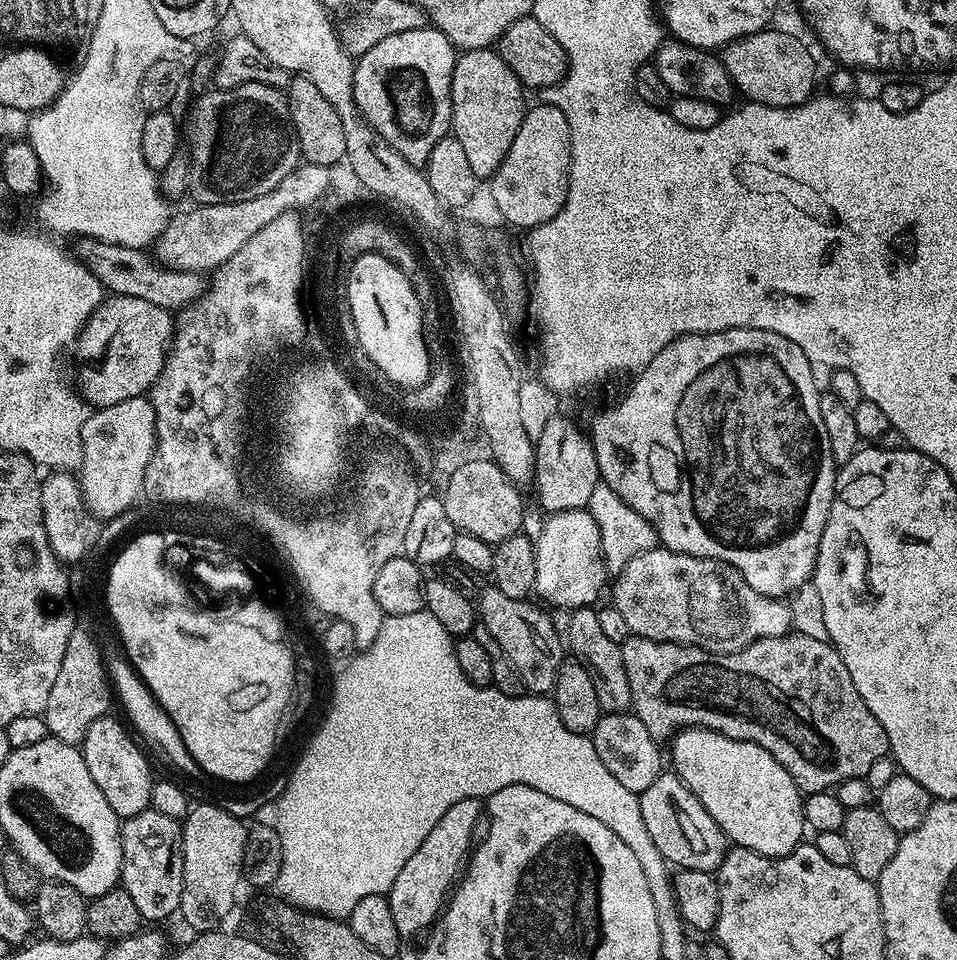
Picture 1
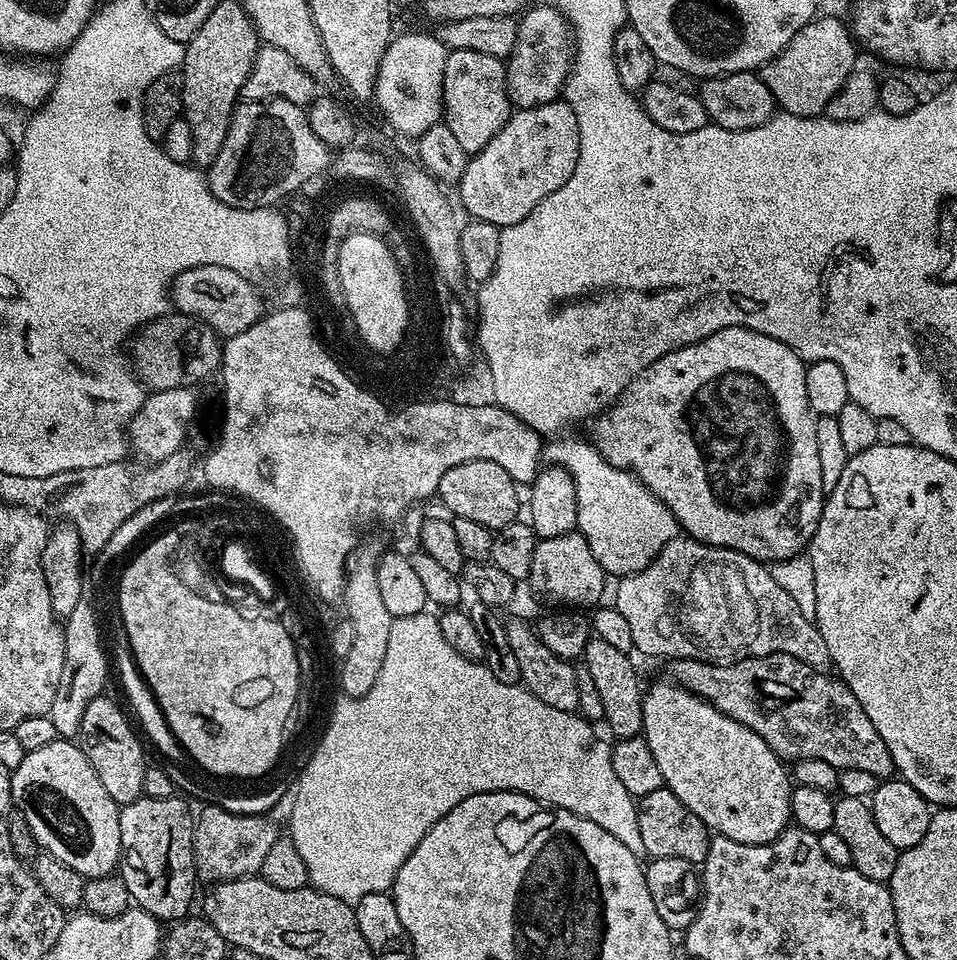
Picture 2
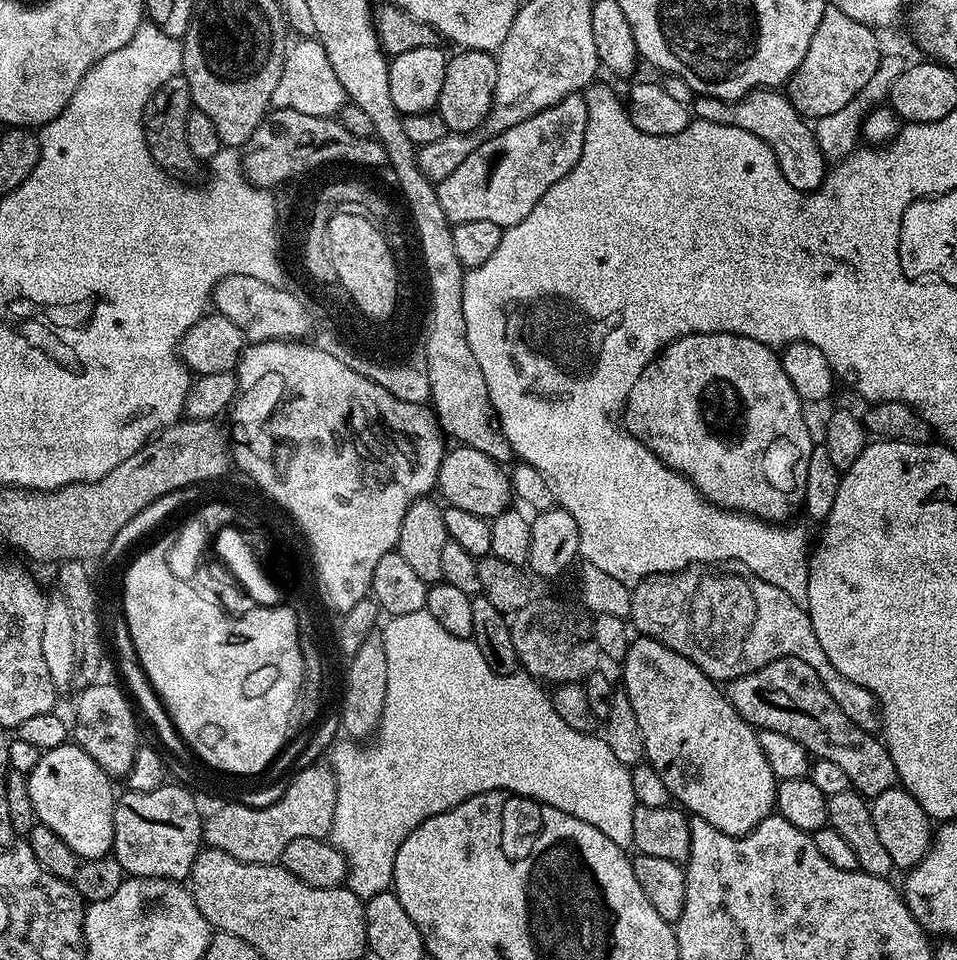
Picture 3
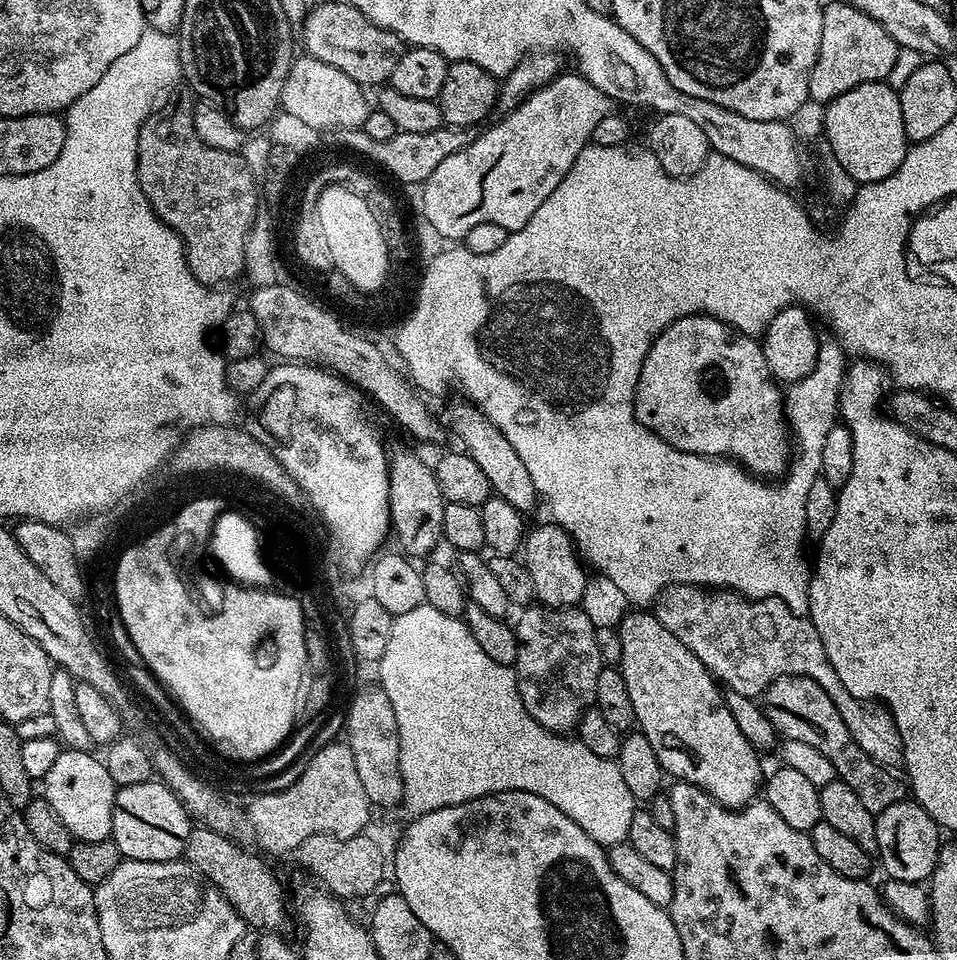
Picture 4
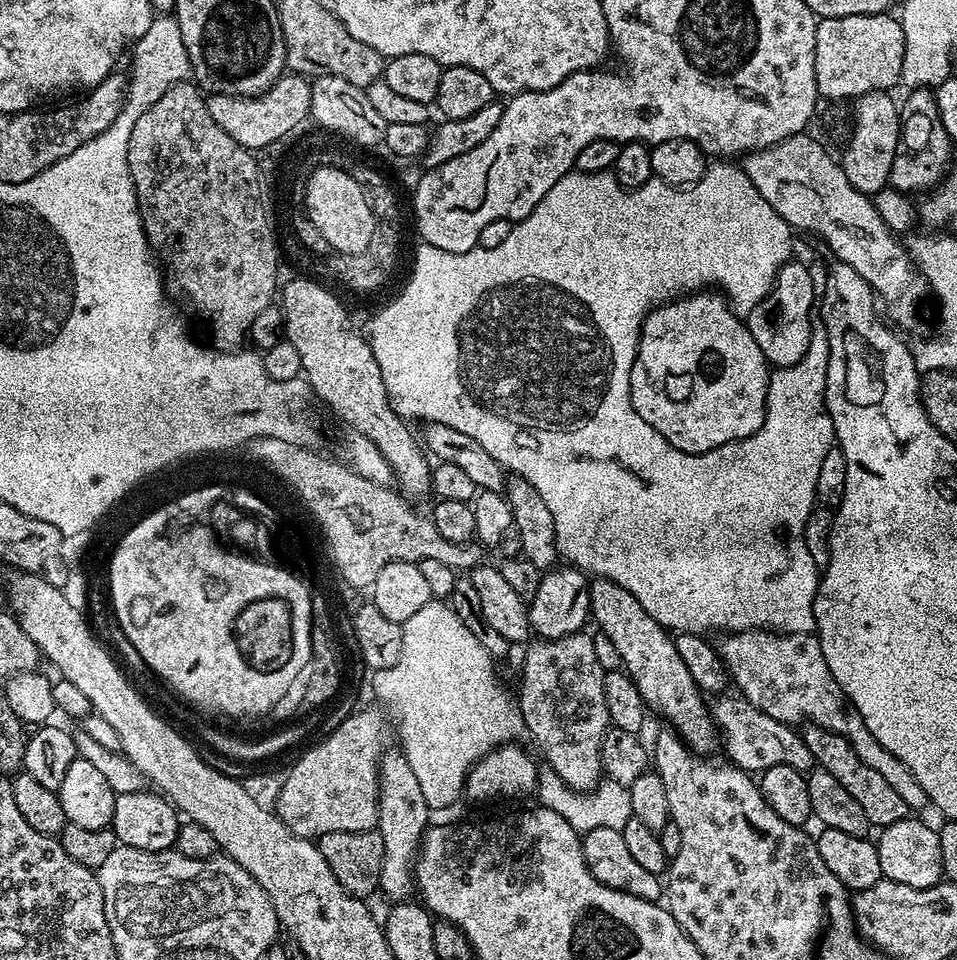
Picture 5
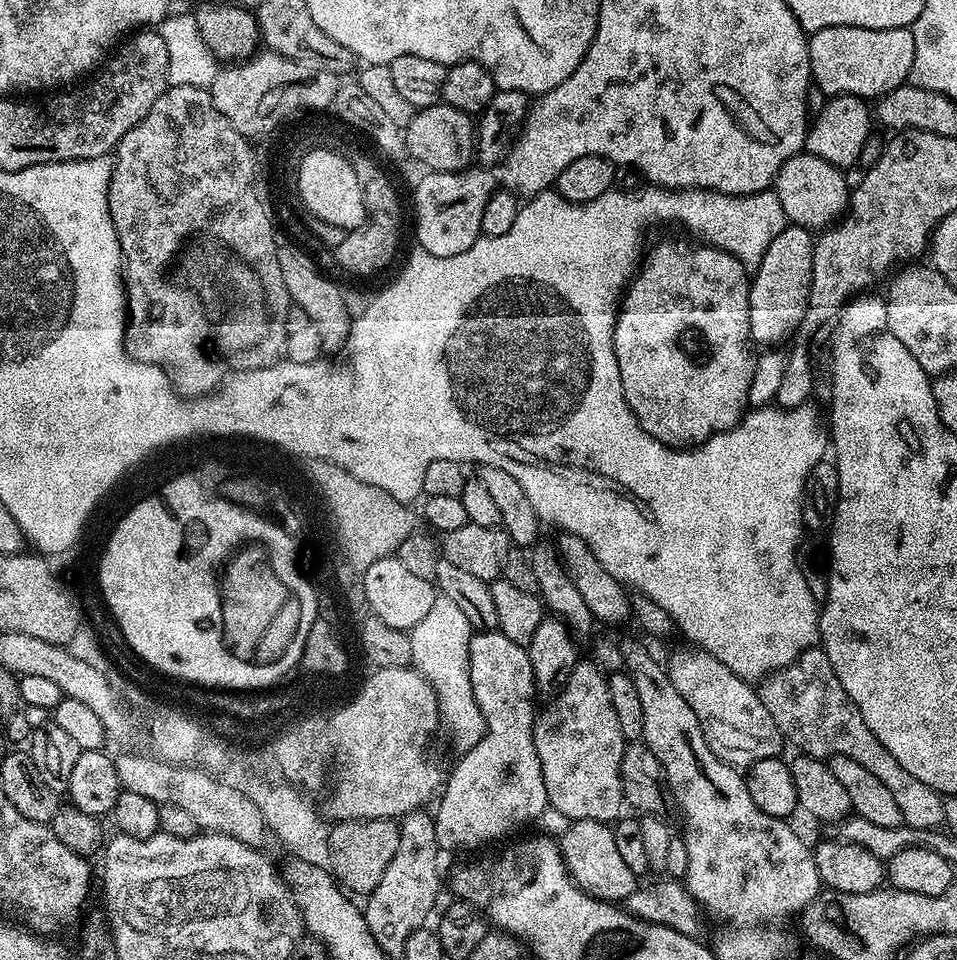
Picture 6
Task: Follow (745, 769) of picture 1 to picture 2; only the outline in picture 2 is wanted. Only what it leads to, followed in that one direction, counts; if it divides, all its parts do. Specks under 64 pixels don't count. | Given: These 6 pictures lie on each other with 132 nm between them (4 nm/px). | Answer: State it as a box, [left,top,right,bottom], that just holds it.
[642,679,794,844]

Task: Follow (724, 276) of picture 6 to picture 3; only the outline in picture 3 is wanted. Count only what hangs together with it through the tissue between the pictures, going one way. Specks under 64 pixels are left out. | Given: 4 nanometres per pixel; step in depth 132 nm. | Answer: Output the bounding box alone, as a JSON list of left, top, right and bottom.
[622,332,814,522]

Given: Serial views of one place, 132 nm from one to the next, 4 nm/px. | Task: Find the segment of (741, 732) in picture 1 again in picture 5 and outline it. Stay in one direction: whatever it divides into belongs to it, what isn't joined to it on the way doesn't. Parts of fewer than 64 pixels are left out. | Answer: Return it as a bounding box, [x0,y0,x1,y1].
[802,723,910,830]

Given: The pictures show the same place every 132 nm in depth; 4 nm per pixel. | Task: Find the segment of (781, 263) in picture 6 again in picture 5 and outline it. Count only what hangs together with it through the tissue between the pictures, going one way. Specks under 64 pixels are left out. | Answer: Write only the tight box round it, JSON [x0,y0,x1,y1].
[746,258,818,368]

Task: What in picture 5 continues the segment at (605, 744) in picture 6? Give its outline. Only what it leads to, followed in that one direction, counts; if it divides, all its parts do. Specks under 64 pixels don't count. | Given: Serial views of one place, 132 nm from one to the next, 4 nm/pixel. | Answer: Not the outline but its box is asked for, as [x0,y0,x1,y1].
[518,630,610,792]

